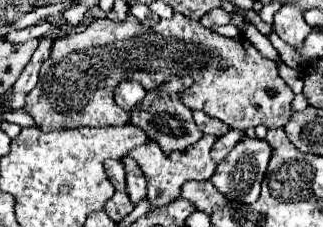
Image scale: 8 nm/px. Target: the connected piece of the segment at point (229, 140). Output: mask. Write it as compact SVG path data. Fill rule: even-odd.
M231 129L227 135L223 135L223 137L217 139L217 143L213 145L213 151L217 152L218 156L221 155L221 158L223 158L223 154L226 157L229 149L233 149L233 145L237 145L237 141L241 141L241 137L245 137L245 135L247 135L245 131Z

